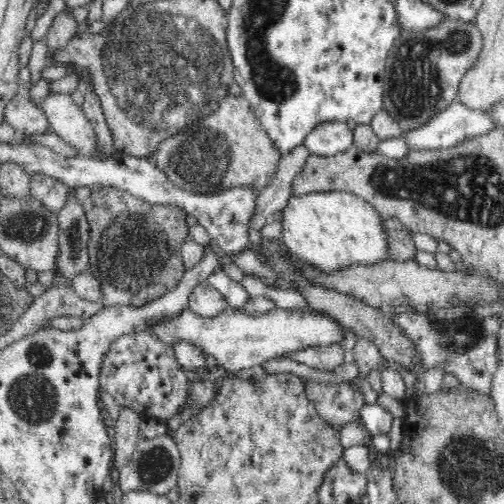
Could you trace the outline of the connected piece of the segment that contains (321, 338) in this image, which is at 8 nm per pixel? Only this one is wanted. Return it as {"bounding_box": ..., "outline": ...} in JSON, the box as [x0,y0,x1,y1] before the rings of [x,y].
{"bounding_box":[150,306,342,372],"outline":[[[276,306],[266,313],[256,315],[229,307],[213,317],[198,315],[186,308],[176,317],[156,322],[150,333],[156,334],[157,338],[168,345],[180,339],[193,342],[204,354],[214,356],[218,366],[227,372],[260,366],[272,358],[288,356],[306,348],[336,345],[342,340],[342,330],[334,320],[316,316],[310,310],[282,310]]]}

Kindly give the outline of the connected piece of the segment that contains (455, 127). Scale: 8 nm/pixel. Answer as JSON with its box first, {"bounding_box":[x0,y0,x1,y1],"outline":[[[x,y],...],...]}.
{"bounding_box":[402,102,500,150],"outline":[[[455,102],[447,110],[438,113],[428,124],[403,132],[402,137],[411,150],[445,149],[498,127],[500,124],[489,114],[467,109]]]}

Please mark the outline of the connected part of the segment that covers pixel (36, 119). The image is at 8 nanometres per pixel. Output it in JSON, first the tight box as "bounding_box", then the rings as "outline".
{"bounding_box":[3,92,50,135],"outline":[[[18,92],[10,100],[3,112],[4,122],[14,128],[19,135],[44,133],[50,130],[48,119],[39,104],[33,103],[24,93]]]}

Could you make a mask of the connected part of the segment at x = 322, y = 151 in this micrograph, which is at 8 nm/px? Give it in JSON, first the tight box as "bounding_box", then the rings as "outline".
{"bounding_box":[303,120,353,157],"outline":[[[342,120],[317,124],[303,142],[312,155],[331,157],[353,145],[353,131]]]}

